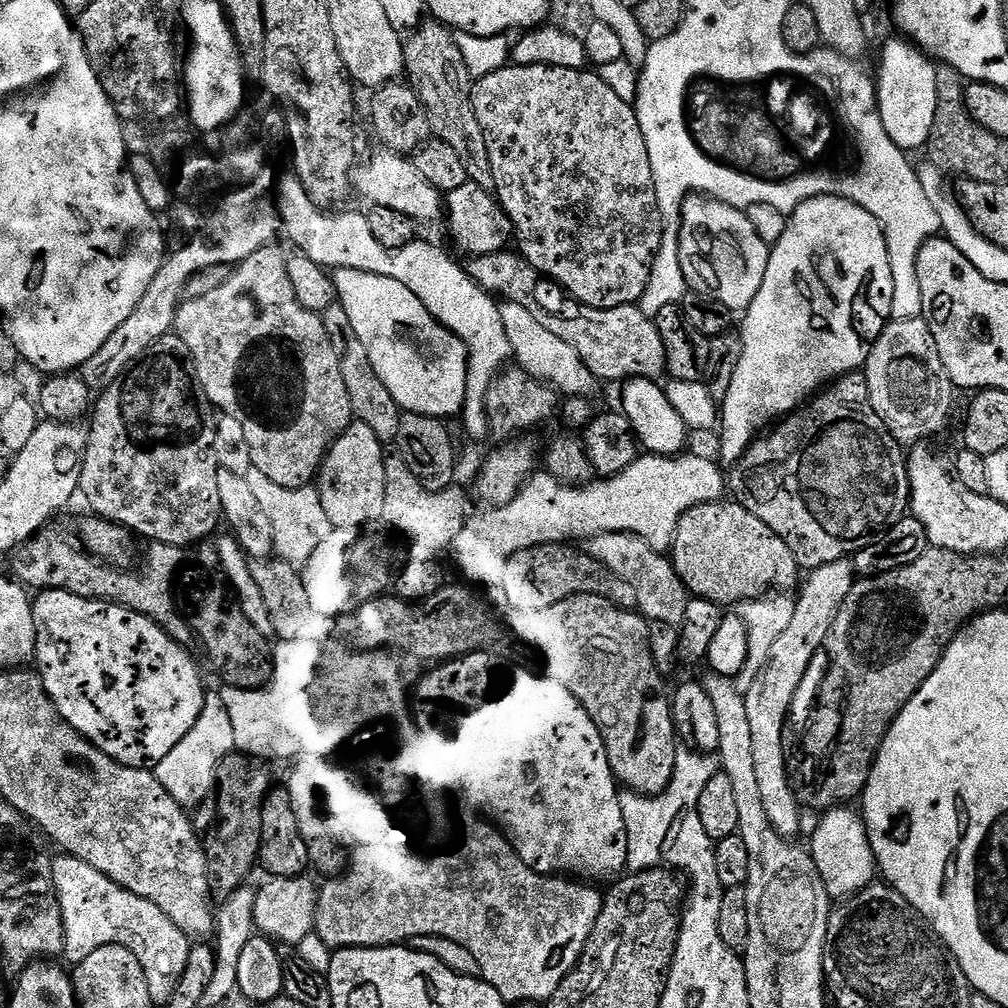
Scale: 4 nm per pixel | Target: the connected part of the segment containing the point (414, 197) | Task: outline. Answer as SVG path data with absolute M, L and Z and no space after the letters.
M379 150L369 160L361 159L352 170L352 186L355 195L365 196L372 206L390 206L390 210L398 210L398 214L406 214L410 219L436 220L446 208L446 200L442 193L426 180L422 170L407 155L399 152Z

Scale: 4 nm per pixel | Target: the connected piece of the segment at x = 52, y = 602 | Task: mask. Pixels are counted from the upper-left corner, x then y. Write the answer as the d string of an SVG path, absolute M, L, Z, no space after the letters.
M44 590L40 597L32 600L32 622L35 628L34 668L44 684L44 690L52 703L56 705L56 713L59 714L70 727L78 734L82 734L98 750L102 750L110 758L114 758L119 764L125 764L131 768L148 768L159 764L178 742L186 736L197 721L201 713L201 706L206 695L206 687L200 681L200 672L192 661L192 656L187 647L180 645L176 640L166 634L164 628L150 619L149 616L138 614L129 608L123 608L120 604L111 604L105 600L91 600L90 598L78 598L74 594L66 594L62 590Z

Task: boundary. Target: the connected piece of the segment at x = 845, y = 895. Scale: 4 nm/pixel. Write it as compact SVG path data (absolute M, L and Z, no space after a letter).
M837 806L827 809L812 836L810 851L818 872L833 901L843 902L868 887L877 879L876 859L870 846L868 831L864 825L864 817L852 806Z

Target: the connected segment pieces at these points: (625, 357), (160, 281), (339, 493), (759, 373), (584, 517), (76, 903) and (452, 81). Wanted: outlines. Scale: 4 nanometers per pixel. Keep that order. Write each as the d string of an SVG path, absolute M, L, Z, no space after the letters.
M512 250L486 254L472 258L466 264L468 277L480 288L491 292L493 297L503 298L510 304L521 304L532 309L534 318L550 330L550 334L558 334L562 342L574 346L586 362L586 366L594 373L597 381L620 380L627 382L646 378L653 382L659 381L669 367L666 346L662 342L662 334L658 330L655 319L647 316L639 306L627 304L617 308L586 308L581 307L577 316L559 316L556 312L543 312L536 305L536 269L528 265L523 256Z
M248 182L237 192L232 192L212 212L212 217L205 219L200 229L191 233L188 240L176 253L169 255L164 265L154 274L154 282L142 294L142 302L134 306L134 314L110 334L110 338L84 363L82 379L86 386L93 390L103 390L119 378L137 358L142 355L154 342L173 331L176 322L176 312L180 309L182 297L188 289L190 278L198 274L198 270L206 270L206 266L235 266L241 264L250 254L260 248L269 247L276 235L281 235L282 221L278 200L275 195L268 193L268 188L260 182Z
M353 422L328 449L318 473L322 510L330 518L333 529L359 528L379 521L386 506L385 445L370 426Z
M818 196L804 200L787 217L788 228L782 238L771 245L768 253L768 269L766 278L762 278L762 290L750 302L750 306L743 313L744 325L738 328L738 335L742 342L742 358L734 370L734 378L730 382L730 390L722 397L722 407L718 412L718 433L720 432L719 459L725 465L735 466L750 447L753 440L757 439L773 422L793 413L805 402L811 401L825 386L837 381L842 376L863 369L872 353L872 344L880 337L885 324L892 320L892 303L894 302L894 274L890 270L890 254L888 243L884 237L884 228L862 205L847 200L844 196Z
M637 455L636 460L617 476L596 478L591 482L577 486L565 484L557 476L551 476L547 470L540 470L527 481L519 494L508 505L489 507L486 512L469 515L462 526L462 534L454 538L450 557L456 568L472 584L499 585L506 574L506 566L514 554L527 548L537 548L543 544L587 541L593 536L611 532L629 532L642 538L654 550L667 553L676 538L676 527L691 508L699 504L711 504L719 501L726 492L726 476L720 473L721 465L715 459L707 460L704 456L653 456Z
M60 854L57 860L51 861L51 866L52 891L60 905L64 927L63 959L75 966L102 946L122 946L142 962L150 986L150 998L154 998L158 1006L167 1006L170 994L174 994L174 986L178 986L178 978L182 978L182 970L186 970L189 936L178 930L178 926L174 926L154 902L130 894L77 856Z
M425 19L420 27L407 37L404 46L404 66L407 79L415 88L420 101L428 111L432 136L446 142L458 153L471 183L494 189L494 174L490 170L490 150L486 150L486 134L478 126L472 105L473 76L467 70L462 52L456 45L453 29L439 20Z

